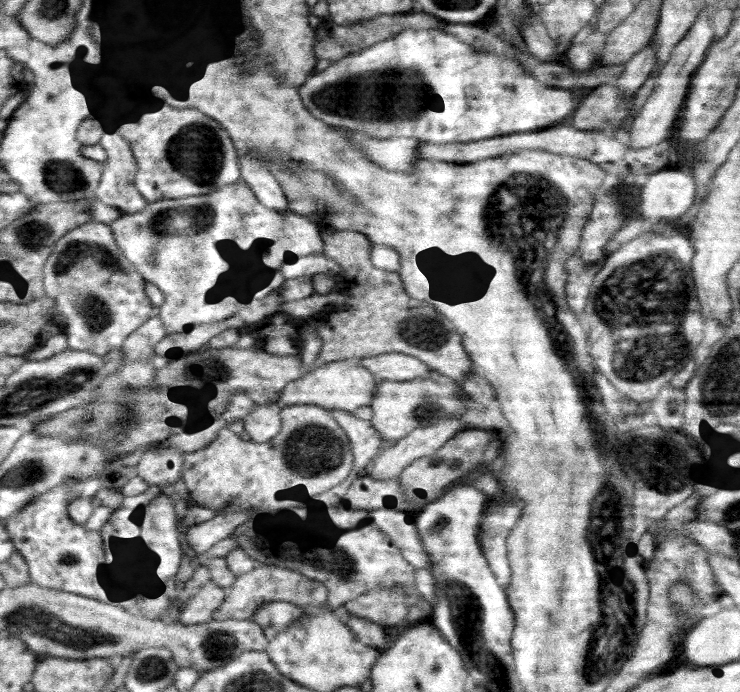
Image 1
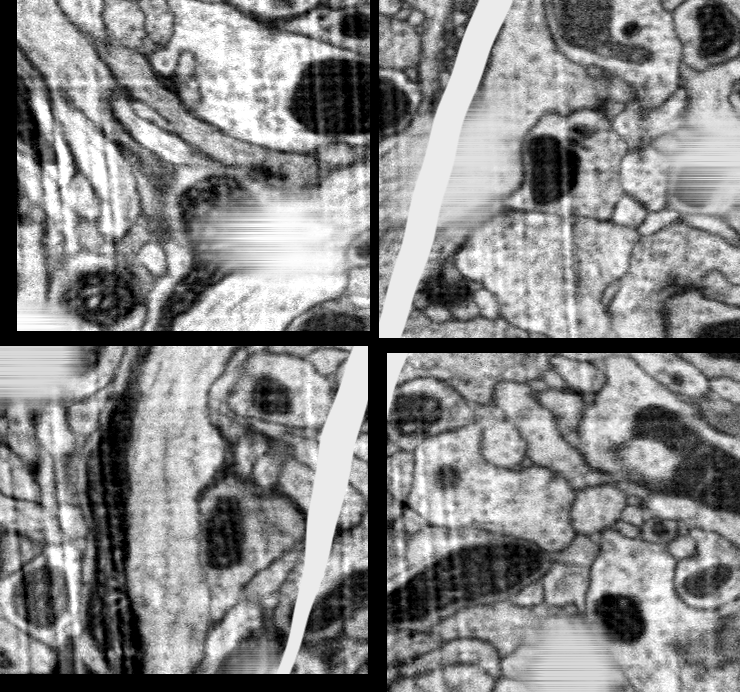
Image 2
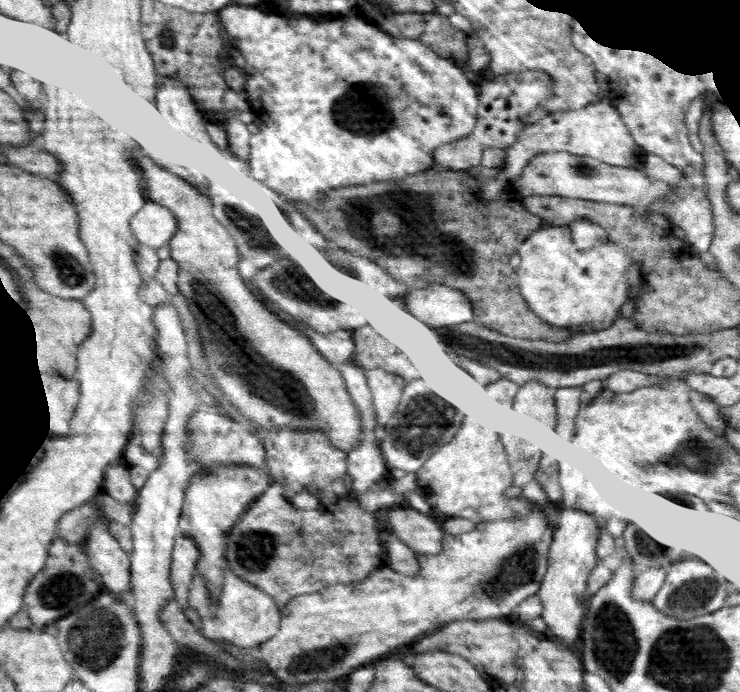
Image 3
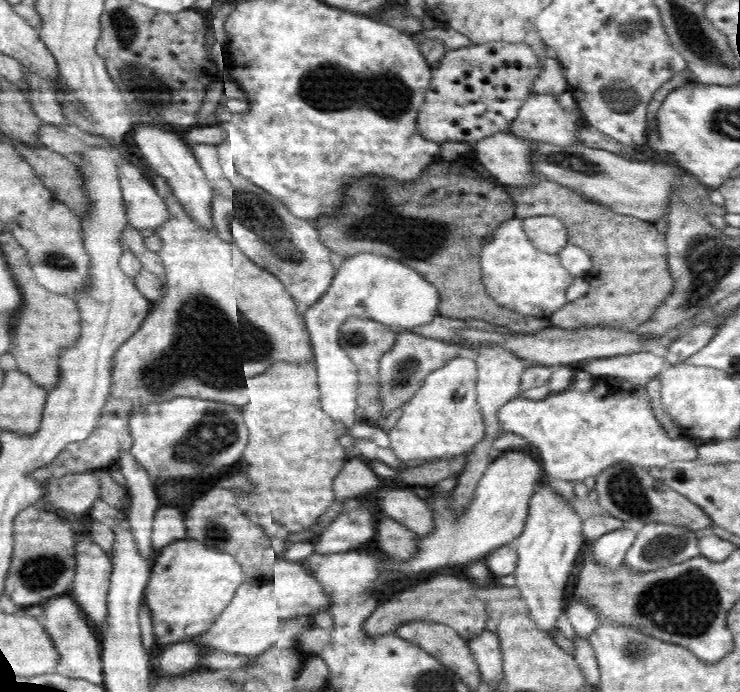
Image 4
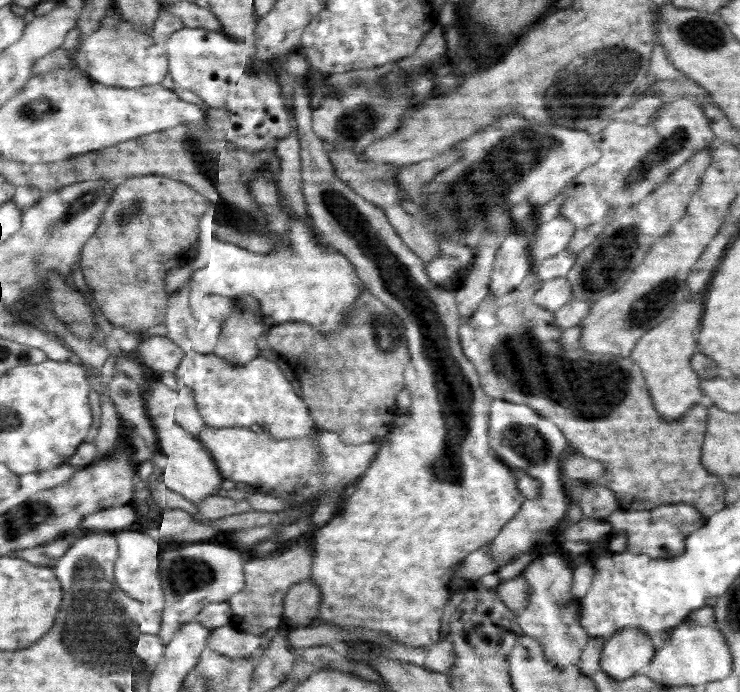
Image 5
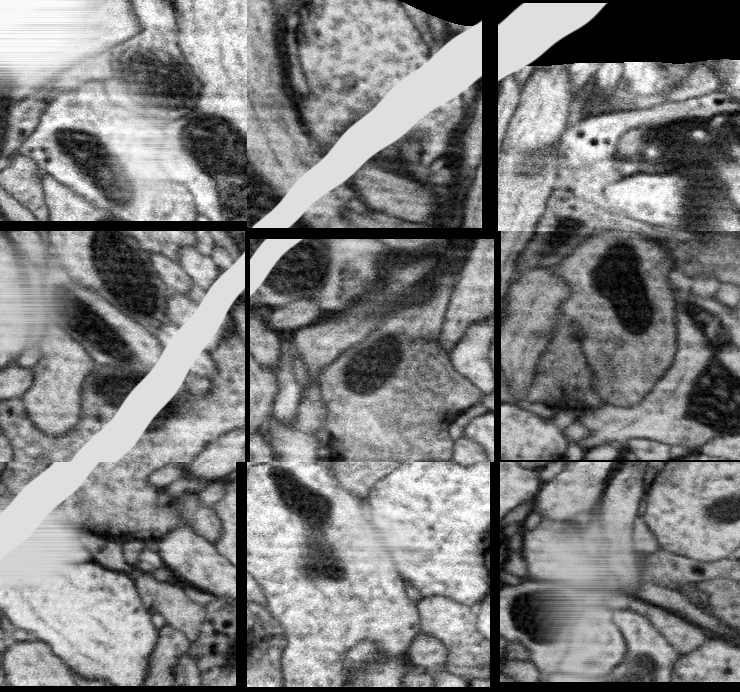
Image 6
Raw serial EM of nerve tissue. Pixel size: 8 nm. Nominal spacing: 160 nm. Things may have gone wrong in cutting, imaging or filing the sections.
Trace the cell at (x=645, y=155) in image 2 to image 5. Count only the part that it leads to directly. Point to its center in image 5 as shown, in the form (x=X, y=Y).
(x=117, y=55)

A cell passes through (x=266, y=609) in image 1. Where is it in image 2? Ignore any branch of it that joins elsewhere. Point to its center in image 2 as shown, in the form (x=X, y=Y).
(x=471, y=651)

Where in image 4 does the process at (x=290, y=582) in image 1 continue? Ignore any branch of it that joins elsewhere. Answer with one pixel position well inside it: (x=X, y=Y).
(x=448, y=600)

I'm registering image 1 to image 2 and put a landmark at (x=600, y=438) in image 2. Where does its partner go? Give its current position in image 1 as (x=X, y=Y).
(x=168, y=411)

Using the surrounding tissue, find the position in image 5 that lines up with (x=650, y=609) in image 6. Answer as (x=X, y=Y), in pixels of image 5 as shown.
(x=79, y=533)

